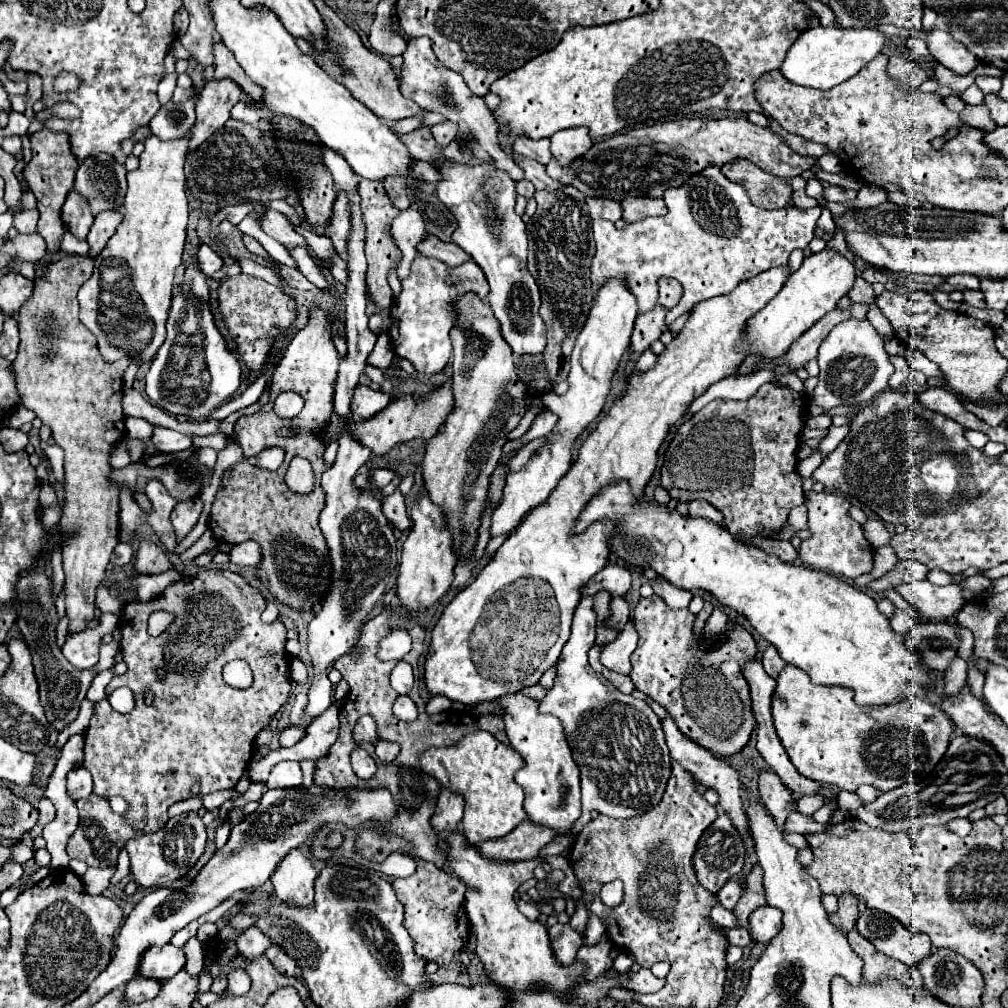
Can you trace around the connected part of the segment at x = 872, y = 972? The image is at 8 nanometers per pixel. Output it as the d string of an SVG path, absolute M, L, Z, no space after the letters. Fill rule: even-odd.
M855 928L845 932L851 948L863 958L865 966L863 966L863 978L869 982L875 982L879 976L889 976L889 978L899 978L901 982L909 980L909 966L905 966L903 962L897 962L885 954L879 954L875 950L875 946L865 940Z

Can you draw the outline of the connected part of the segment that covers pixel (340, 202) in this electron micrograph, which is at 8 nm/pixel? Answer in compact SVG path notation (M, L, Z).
M347 192L337 194L335 210L333 210L333 222L329 224L327 236L333 240L337 254L347 260L347 244L349 244L349 234L351 234L351 206L349 206L349 196Z

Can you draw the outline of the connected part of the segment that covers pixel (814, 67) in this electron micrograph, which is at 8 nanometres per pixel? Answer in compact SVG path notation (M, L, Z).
M809 28L789 48L785 62L781 64L781 72L793 84L829 90L861 72L875 56L881 54L885 42L887 34L879 28Z

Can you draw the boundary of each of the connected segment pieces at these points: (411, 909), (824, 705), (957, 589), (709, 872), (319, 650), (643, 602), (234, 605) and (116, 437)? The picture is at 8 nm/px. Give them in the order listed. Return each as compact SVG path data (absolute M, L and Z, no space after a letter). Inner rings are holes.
M417 860L417 872L409 878L393 878L393 890L405 908L405 928L415 940L415 954L425 962L449 966L469 942L469 920L463 910L465 886L453 874L437 868L433 862Z
M787 664L783 668L783 672L777 676L777 688L773 692L773 722L775 722L775 730L777 730L777 736L781 738L781 744L785 746L793 766L797 768L799 774L803 774L805 778L811 778L811 780L817 780L817 782L827 782L827 784L837 784L841 790L849 790L849 792L855 792L857 786L861 784L871 784L875 788L879 788L881 792L887 792L887 790L893 790L901 784L913 784L913 782L919 782L921 778L929 776L933 772L933 766L937 766L937 762L941 760L941 756L945 754L947 746L949 746L949 740L951 740L951 732L955 730L953 722L949 722L949 716L941 710L939 704L933 704L929 698L919 698L919 696L913 696L909 698L909 702L897 702L897 706L857 706L853 702L853 690L845 690L841 686L815 686L811 684L809 676L805 672L801 672L801 668L797 666L791 666Z
M927 580L909 582L897 586L907 602L911 602L925 622L947 622L953 618L959 608L965 604L963 588L957 584L951 586L933 586Z
M721 814L701 836L699 844L697 844L697 852L693 856L693 864L697 870L697 878L699 882L713 892L719 892L723 888L723 884L737 876L743 870L745 864L745 842L743 836L739 834L739 830L733 826L729 814Z
M351 434L339 440L337 460L321 476L321 486L327 494L327 504L321 512L319 526L325 536L331 558L331 584L319 602L319 612L309 622L309 654L313 660L313 682L309 686L309 706L305 722L309 724L315 714L327 710L333 702L333 688L327 678L329 666L357 646L361 628L375 604L385 596L387 588L397 580L397 540L381 512L379 498L369 498L367 492L353 486L357 470L367 462L371 450L363 448Z
M659 596L641 598L633 612L635 630L639 632L639 646L631 654L631 680L637 690L645 692L649 698L659 702L669 714L673 714L679 730L687 734L693 742L697 740L703 748L711 750L717 756L729 756L739 752L755 726L755 716L751 708L751 694L749 684L743 676L743 666L757 656L757 642L753 634L749 632L749 646L729 646L729 632L723 632L721 640L711 642L707 646L701 638L695 638L693 634L693 622L695 614L691 614L687 608L669 608Z
M201 568L189 580L181 578L169 584L155 600L127 602L123 606L119 630L121 654L127 664L127 672L113 676L107 686L107 696L119 686L129 686L135 696L135 708L129 714L119 714L111 708L107 698L95 704L91 724L85 730L87 762L83 760L83 766L87 766L93 776L93 792L97 796L123 796L129 802L125 818L135 830L153 832L165 826L169 820L167 808L189 798L193 784L201 786L201 796L233 788L253 758L257 734L269 726L271 718L287 702L293 688L289 676L289 654L285 650L287 626L281 620L265 624L261 620L263 610L265 598L257 588L249 586L241 574L213 568ZM155 610L165 610L175 616L171 626L157 638L147 634L147 618ZM237 658L245 660L253 670L255 680L247 690L227 686L221 676L221 668ZM159 670L165 672L165 678L159 678ZM145 688L151 688L155 694L155 702L151 706L145 706L143 702Z
M63 256L49 264L35 266L35 288L31 298L19 310L19 352L11 368L15 372L17 390L21 404L27 410L33 410L37 418L51 428L53 440L65 452L65 504L63 516L59 520L63 534L63 570L67 580L67 614L69 614L69 632L81 632L87 628L87 622L95 616L95 588L103 580L105 568L111 560L111 552L117 546L119 538L119 492L115 486L109 486L109 448L123 440L125 416L121 410L123 400L123 374L131 364L131 354L125 352L117 362L105 362L97 340L83 322L79 322L79 304L77 292L81 284L93 272L93 258L89 256Z

